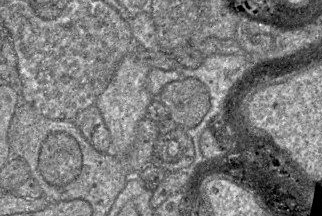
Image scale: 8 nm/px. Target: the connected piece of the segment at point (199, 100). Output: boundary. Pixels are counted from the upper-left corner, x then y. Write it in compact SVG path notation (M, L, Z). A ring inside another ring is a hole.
M182 78L167 84L158 99L178 128L191 129L201 123L210 109L209 91L195 78Z

